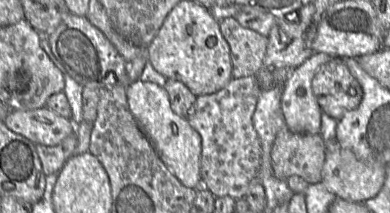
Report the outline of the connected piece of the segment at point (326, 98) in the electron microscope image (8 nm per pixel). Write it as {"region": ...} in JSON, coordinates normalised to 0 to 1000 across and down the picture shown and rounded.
{"region":[[[874,272],[828,300],[808,338],[797,404],[823,516],[859,563],[928,474],[926,399]]]}

